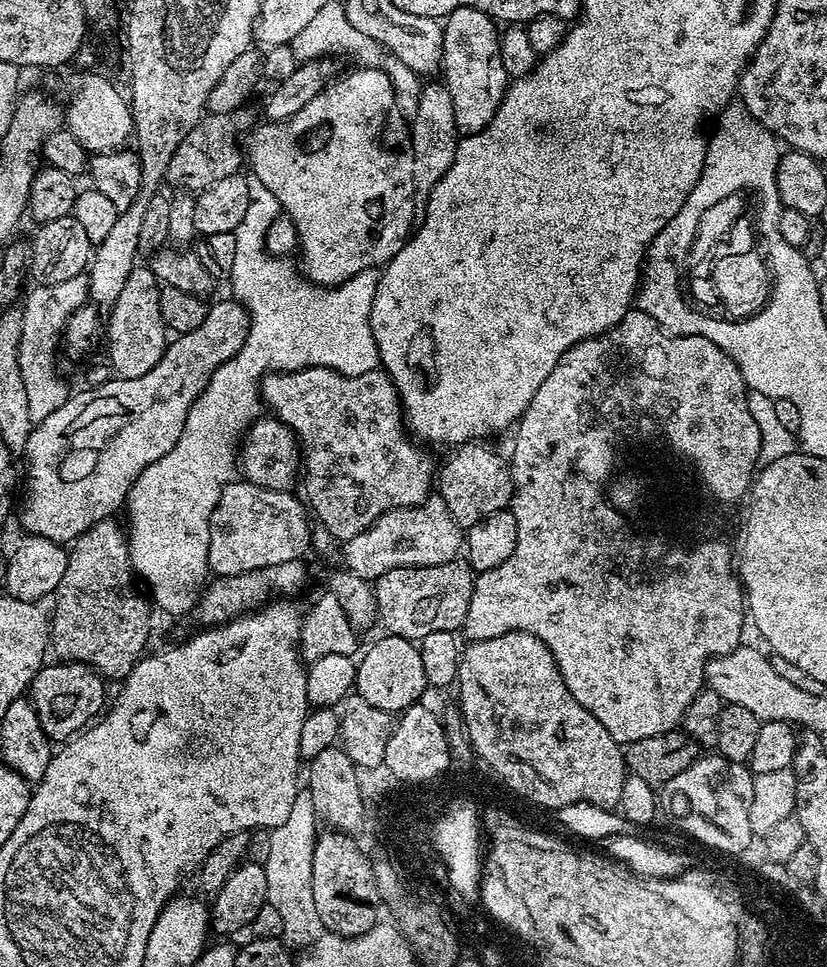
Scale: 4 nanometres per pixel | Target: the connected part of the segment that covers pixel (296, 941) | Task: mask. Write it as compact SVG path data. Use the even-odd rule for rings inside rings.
M309 791L296 795L294 809L282 826L271 829L271 853L264 864L267 880L268 904L281 915L283 941L292 948L303 950L326 934L322 918L315 909L313 896L313 846L318 835L318 815Z

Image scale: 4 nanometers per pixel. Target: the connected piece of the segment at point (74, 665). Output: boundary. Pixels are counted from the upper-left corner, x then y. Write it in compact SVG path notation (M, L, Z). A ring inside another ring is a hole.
M73 660L55 663L45 663L34 674L30 685L30 699L48 739L53 742L67 742L80 735L105 711L106 681L88 664L79 664Z

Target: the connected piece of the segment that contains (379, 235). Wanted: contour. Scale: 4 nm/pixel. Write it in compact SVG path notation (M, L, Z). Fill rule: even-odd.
M380 66L360 68L357 72L350 73L349 76L342 76L333 79L328 87L321 90L314 98L310 98L310 102L306 102L306 106L302 106L302 110L298 110L298 114L294 114L290 119L264 122L264 125L261 126L260 124L253 127L250 132L250 138L252 138L251 175L256 176L258 182L262 182L262 186L266 186L266 190L270 190L270 194L274 194L276 203L282 209L283 215L289 216L294 222L299 251L304 251L303 271L306 273L307 279L317 286L342 284L360 272L370 272L387 265L388 261L393 260L400 253L402 246L408 243L409 235L414 228L412 215L415 212L417 215L418 212L418 206L416 210L418 200L416 197L416 179L414 178L412 134L409 125L402 119L392 80Z

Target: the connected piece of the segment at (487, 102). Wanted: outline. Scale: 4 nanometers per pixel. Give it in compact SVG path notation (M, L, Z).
M473 8L454 10L443 26L442 83L450 90L450 102L454 102L454 122L461 133L480 132L494 118L510 83L500 53L501 29L492 17Z

